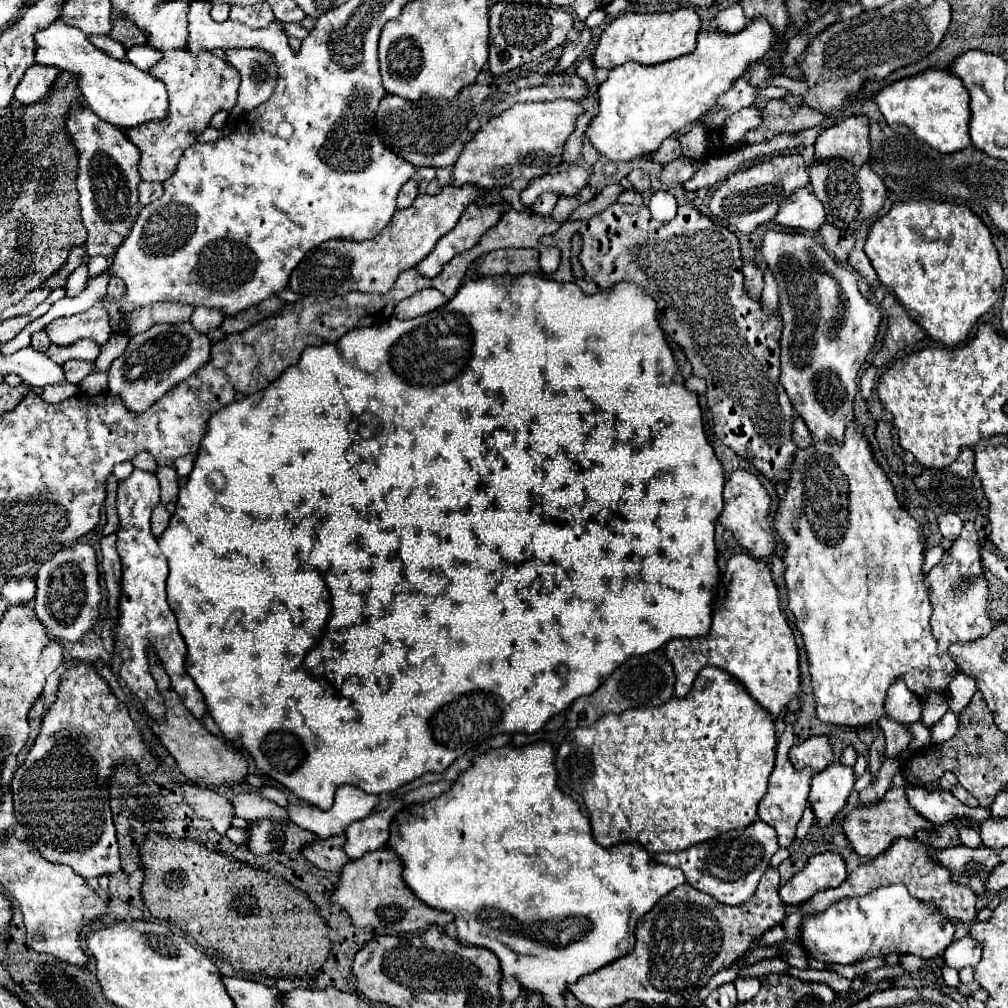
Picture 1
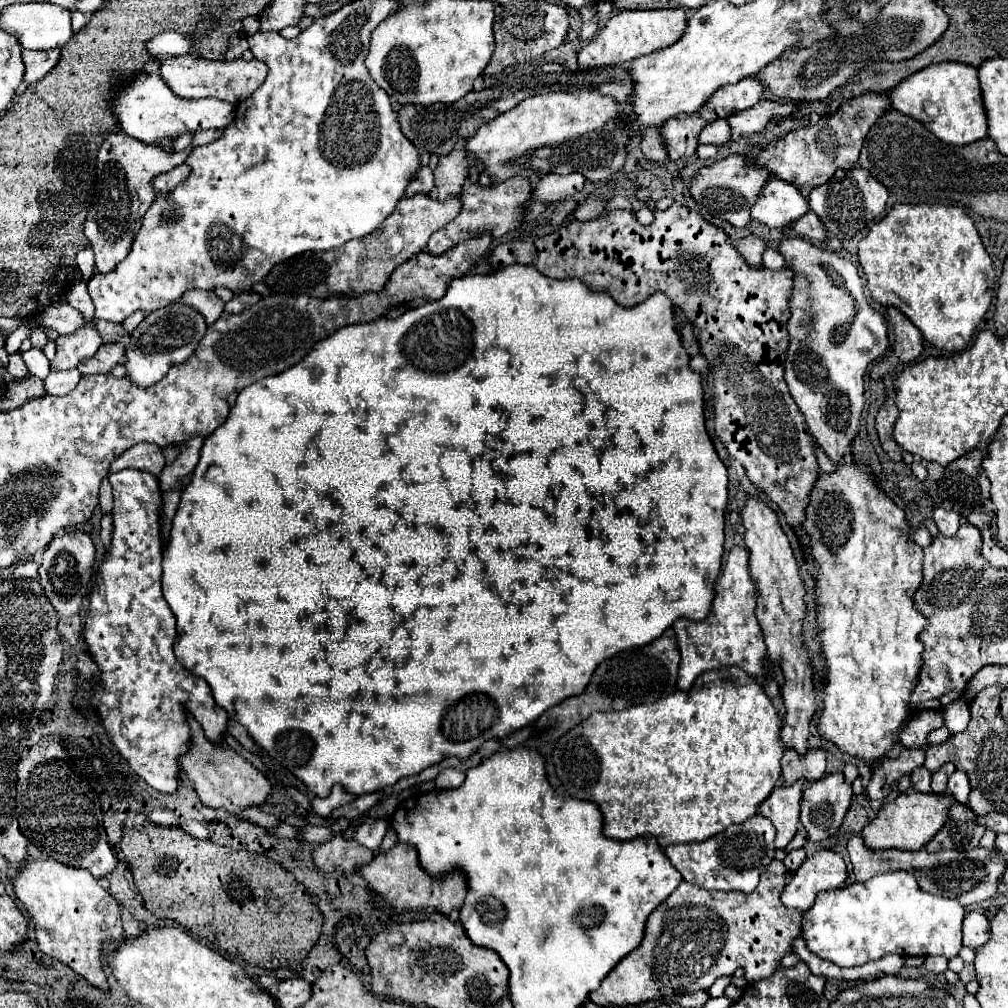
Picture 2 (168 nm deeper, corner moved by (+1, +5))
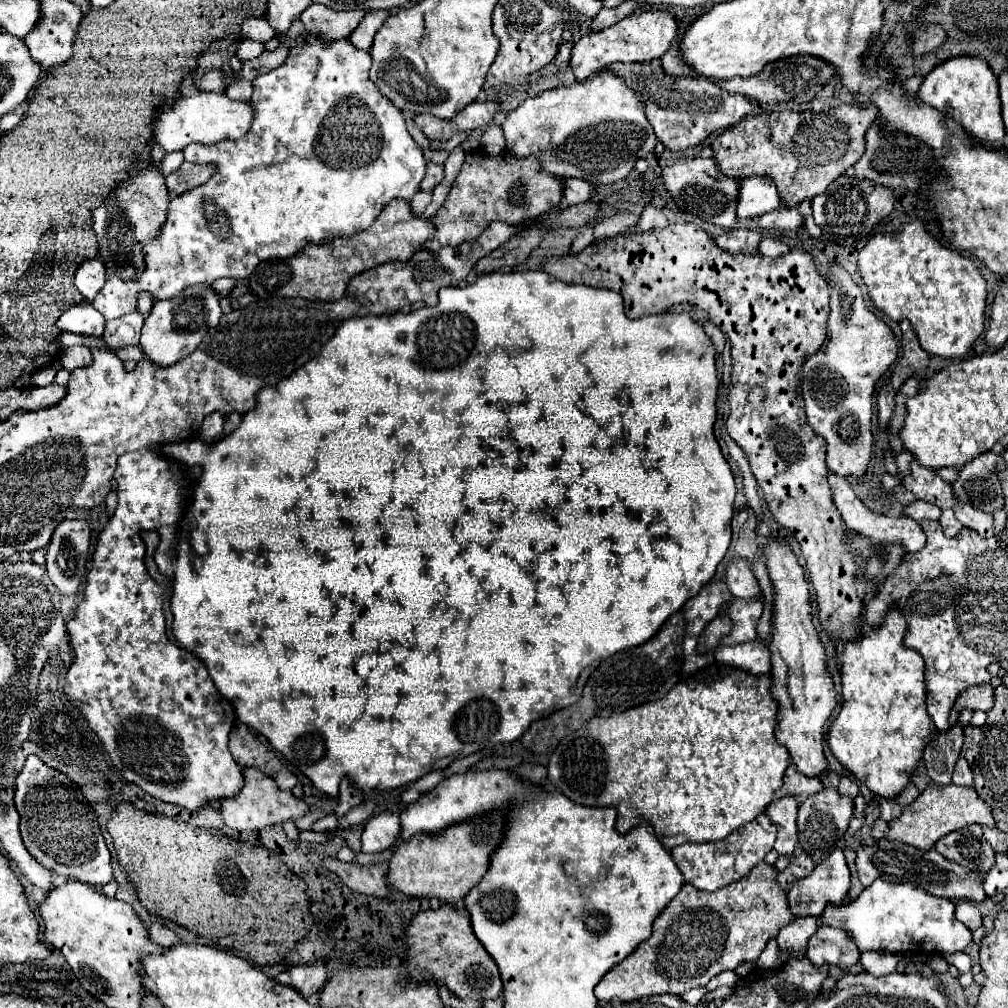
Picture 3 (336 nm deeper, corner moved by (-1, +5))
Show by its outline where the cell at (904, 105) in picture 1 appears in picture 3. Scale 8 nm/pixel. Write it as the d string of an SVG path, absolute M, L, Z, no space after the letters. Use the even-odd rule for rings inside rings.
M952 57L928 73L918 89L918 103L926 103L954 119L964 131L982 143L1000 143L1006 135L1000 117L1000 97L996 75L980 57Z

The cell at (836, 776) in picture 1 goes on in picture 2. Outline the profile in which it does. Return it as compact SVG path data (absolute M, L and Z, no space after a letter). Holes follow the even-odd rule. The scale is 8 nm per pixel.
M842 773L822 777L820 781L814 781L814 785L808 785L804 789L804 795L800 801L800 809L802 809L800 811L800 823L808 833L808 841L818 843L822 839L832 837L840 829L842 819L850 807L850 801L852 801L852 787L850 787L850 783L844 781Z

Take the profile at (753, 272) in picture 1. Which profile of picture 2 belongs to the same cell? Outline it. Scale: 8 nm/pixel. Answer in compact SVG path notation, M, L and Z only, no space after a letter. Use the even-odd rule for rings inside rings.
M746 235L742 239L736 239L732 245L742 253L742 257L746 259L748 265L762 267L762 253L766 249L766 243L764 243L762 237L758 237L758 235Z

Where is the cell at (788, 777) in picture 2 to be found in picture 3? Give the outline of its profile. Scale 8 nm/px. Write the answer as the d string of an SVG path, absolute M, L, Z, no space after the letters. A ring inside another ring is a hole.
M788 765L784 773L784 787L778 791L778 797L782 795L796 795L796 797L808 797L822 789L822 783L818 777L804 777L798 773L794 765Z

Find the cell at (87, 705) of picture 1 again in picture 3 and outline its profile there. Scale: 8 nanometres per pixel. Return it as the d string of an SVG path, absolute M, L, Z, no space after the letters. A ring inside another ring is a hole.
M28 755L16 779L16 809L20 813L20 833L26 849L46 869L84 881L96 887L112 881L110 851L102 837L98 817L84 799L82 789L64 773L44 765L36 755Z

